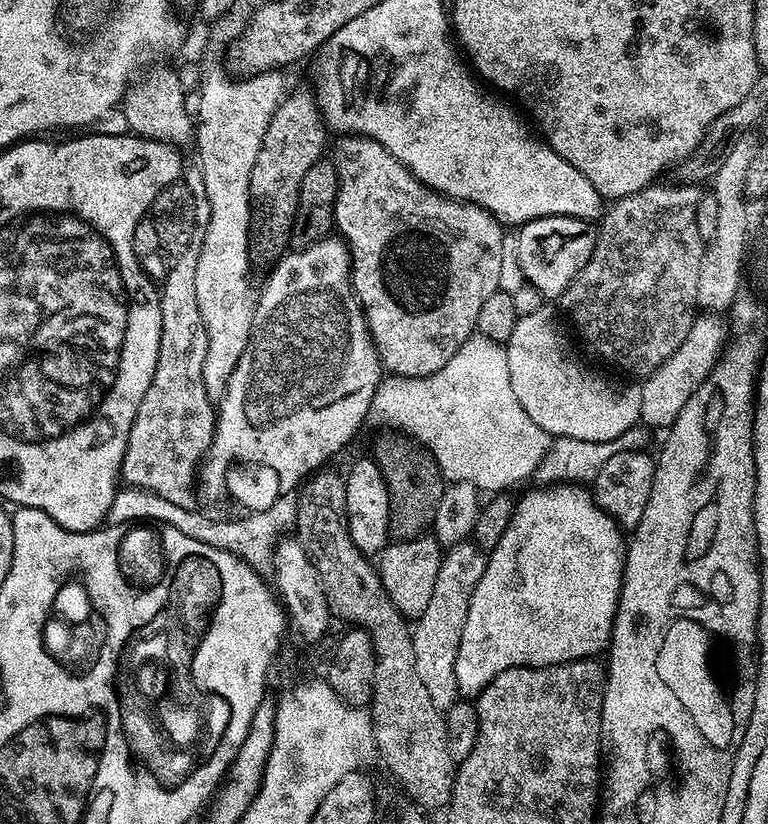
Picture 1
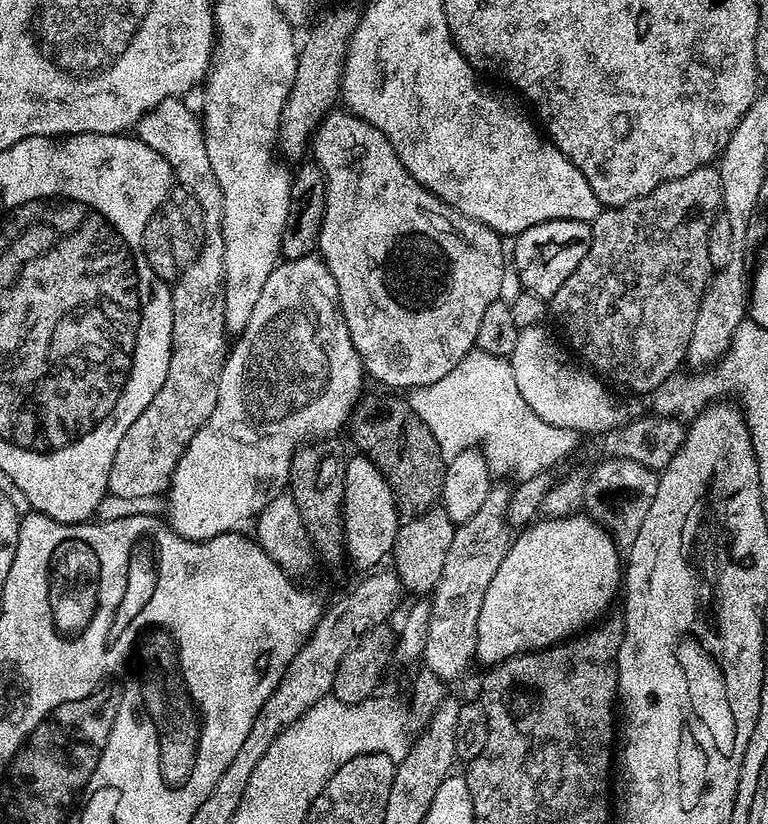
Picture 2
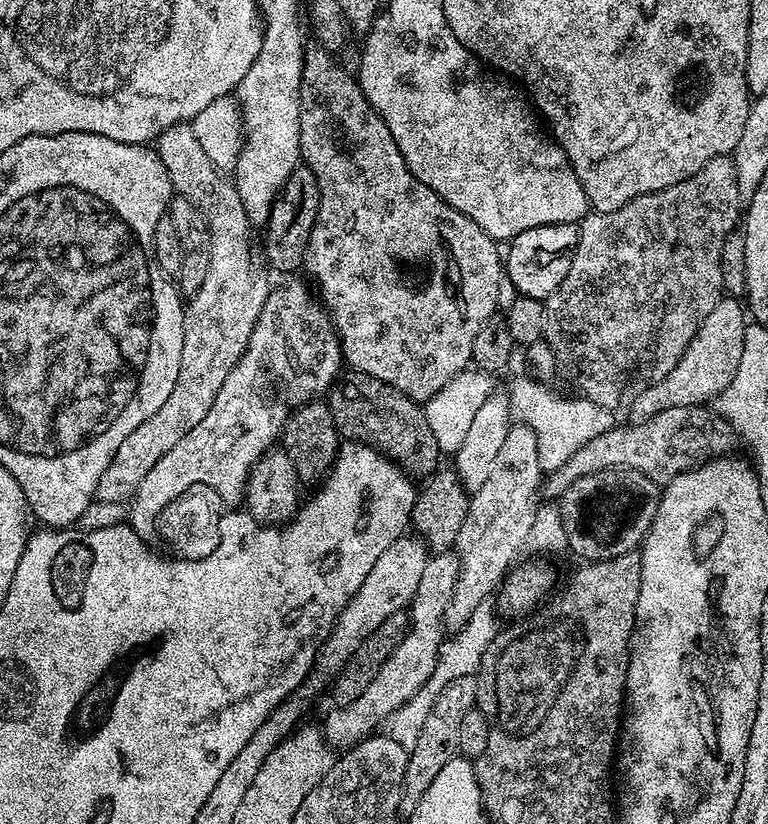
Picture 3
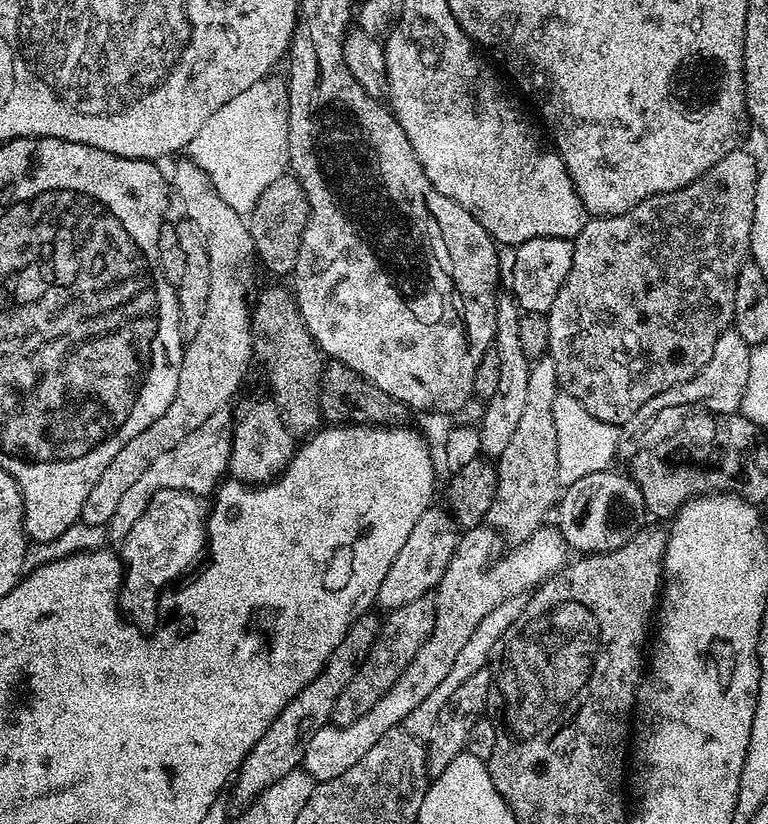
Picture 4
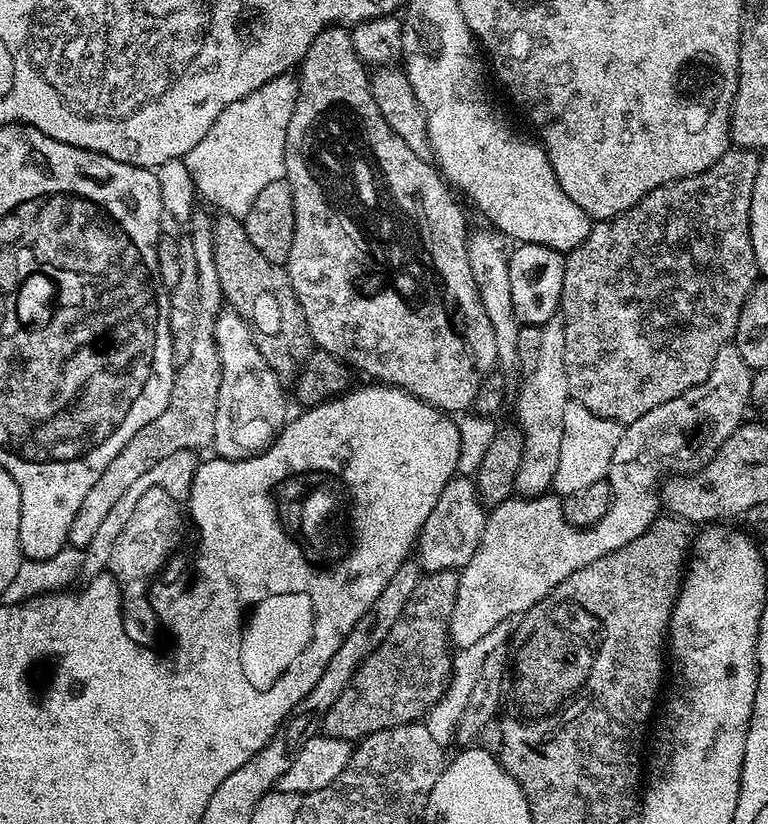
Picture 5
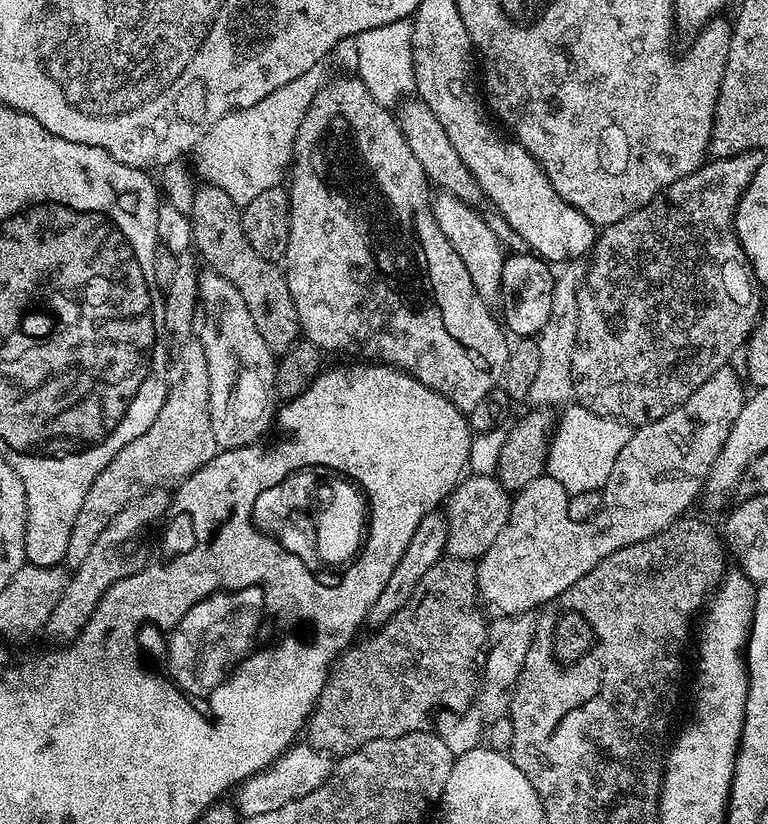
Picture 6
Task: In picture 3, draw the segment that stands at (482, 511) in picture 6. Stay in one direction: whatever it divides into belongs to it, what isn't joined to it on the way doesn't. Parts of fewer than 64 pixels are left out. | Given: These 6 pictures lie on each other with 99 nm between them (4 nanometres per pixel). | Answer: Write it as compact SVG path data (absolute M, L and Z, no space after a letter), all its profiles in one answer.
M405 534L391 543L389 549L378 558L378 561L374 562L374 567L366 576L366 581L359 588L359 592L354 594L354 598L343 608L331 634L321 643L319 653L316 655L314 671L309 673L304 684L301 685L300 692L295 692L284 699L267 716L268 719L284 720L284 724L288 724L289 728L294 730L301 723L299 720L304 712L303 696L314 697L318 689L323 685L325 687L331 678L345 668L346 662L353 656L360 642L369 637L382 622L388 621L390 617L401 613L411 605L411 600L417 593L422 573L429 559L430 552L427 543L421 537Z

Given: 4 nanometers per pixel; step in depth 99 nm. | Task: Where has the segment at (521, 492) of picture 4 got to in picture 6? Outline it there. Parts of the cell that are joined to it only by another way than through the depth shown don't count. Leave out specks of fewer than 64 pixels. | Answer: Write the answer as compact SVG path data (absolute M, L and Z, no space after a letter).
M583 259L569 260L561 268L564 269L557 271L554 276L550 318L546 318L546 326L542 326L542 330L535 337L539 349L539 369L526 400L529 405L540 410L556 410L573 399L572 359L578 338L578 298L586 264Z

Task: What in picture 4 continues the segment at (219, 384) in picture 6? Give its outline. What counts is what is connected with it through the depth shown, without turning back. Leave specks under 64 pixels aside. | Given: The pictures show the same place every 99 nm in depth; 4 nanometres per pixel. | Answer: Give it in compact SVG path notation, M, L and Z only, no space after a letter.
M250 400L244 403L237 416L234 416L232 425L228 472L235 481L252 486L269 483L279 476L292 460L296 449L295 439L282 426L280 415L277 414L276 407L271 401Z

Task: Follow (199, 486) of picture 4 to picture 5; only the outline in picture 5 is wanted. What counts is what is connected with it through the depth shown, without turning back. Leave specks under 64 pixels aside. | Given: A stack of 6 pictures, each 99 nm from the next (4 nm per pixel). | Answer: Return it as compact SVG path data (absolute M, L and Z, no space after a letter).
M180 450L178 454L169 454L167 458L162 458L162 462L154 462L154 466L150 466L150 470L146 470L146 474L142 474L142 478L138 478L138 482L134 482L134 486L130 486L130 490L126 490L126 494L122 494L122 498L118 498L118 502L114 502L113 508L106 514L106 519L100 523L98 530L94 533L94 538L90 538L87 548L83 549L83 575L85 577L91 578L101 575L109 567L111 547L114 546L118 534L122 533L122 528L129 521L130 514L134 513L134 506L137 505L138 498L146 490L155 487L166 490L166 493L172 495L179 502L190 497L190 486L198 463L198 457L196 456L195 451Z

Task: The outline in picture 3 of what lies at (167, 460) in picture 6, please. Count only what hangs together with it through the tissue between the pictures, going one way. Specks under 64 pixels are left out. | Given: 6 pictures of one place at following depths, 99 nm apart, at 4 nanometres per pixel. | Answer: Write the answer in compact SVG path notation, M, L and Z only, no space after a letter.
M181 122L170 126L154 141L156 153L162 158L162 166L166 166L166 174L170 174L172 191L177 196L184 196L202 214L208 224L208 269L206 278L200 289L184 304L184 333L182 334L182 362L178 366L178 382L174 382L174 390L170 390L170 398L162 402L162 410L158 414L150 414L138 430L134 430L118 446L118 454L110 458L110 466L106 466L102 478L98 478L96 499L102 502L114 502L117 506L131 501L136 494L136 488L154 470L154 462L177 444L186 433L214 406L214 398L218 398L218 390L222 390L222 382L234 370L234 366L248 349L250 334L258 322L258 314L266 302L270 291L270 283L264 276L256 276L256 268L252 265L252 244L248 241L248 212L245 201L240 199L240 193L235 183L227 184L223 180L221 169L210 162L210 157L202 151L198 138L194 138L191 123Z

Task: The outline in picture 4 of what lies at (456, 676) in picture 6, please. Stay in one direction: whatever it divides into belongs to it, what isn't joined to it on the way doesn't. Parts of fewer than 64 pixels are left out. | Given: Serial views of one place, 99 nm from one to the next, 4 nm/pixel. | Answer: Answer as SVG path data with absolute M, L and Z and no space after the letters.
M424 595L416 601L407 602L404 606L398 606L389 611L383 617L380 632L372 644L372 649L367 656L360 661L360 667L346 686L342 694L338 694L338 702L334 702L331 723L345 728L350 722L354 722L390 690L390 686L403 672L414 657L420 651L421 644L428 639L434 630L434 618L436 617L436 601L431 595Z

